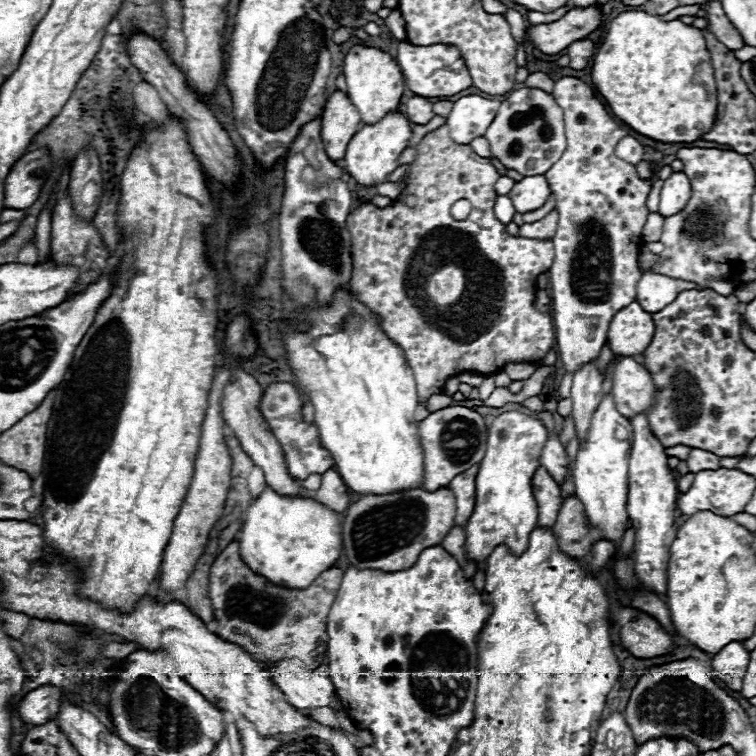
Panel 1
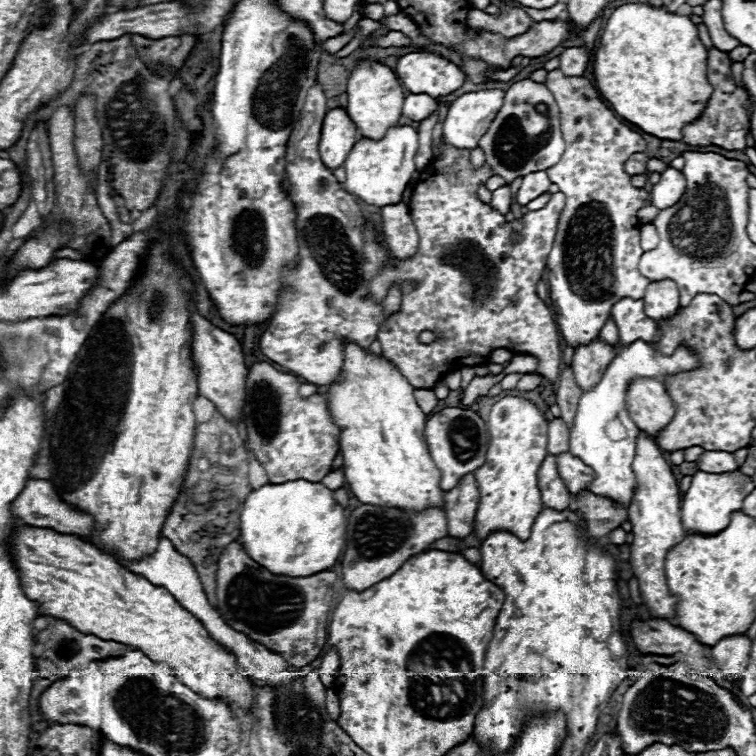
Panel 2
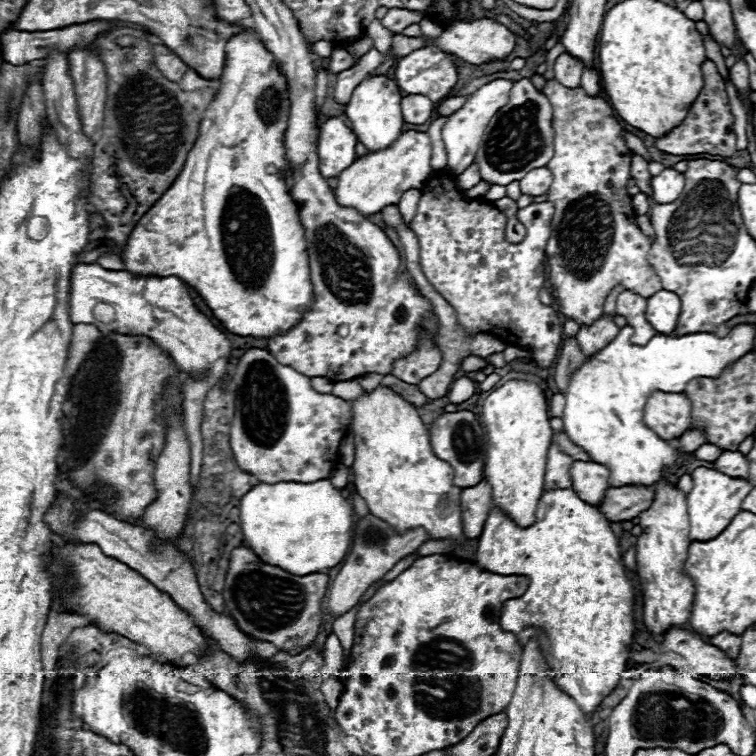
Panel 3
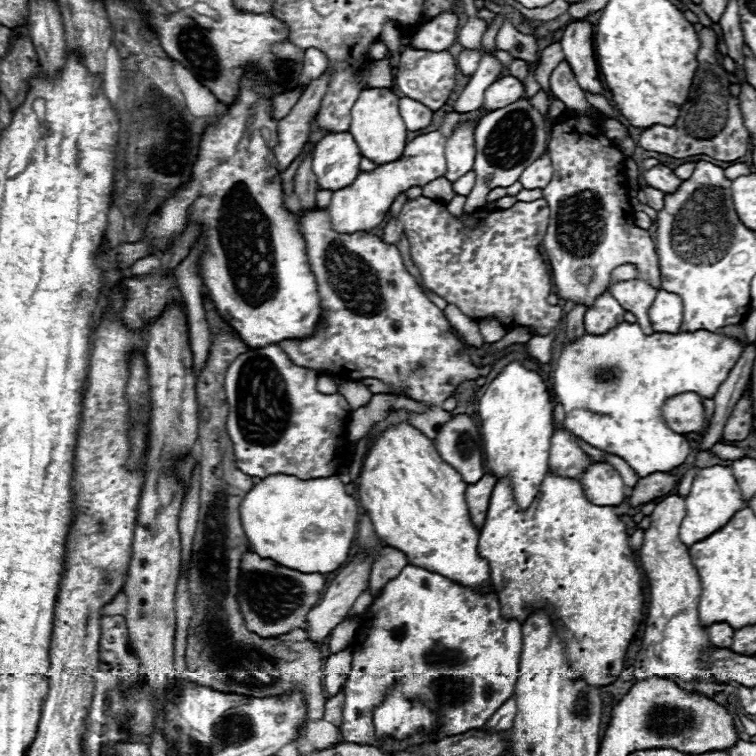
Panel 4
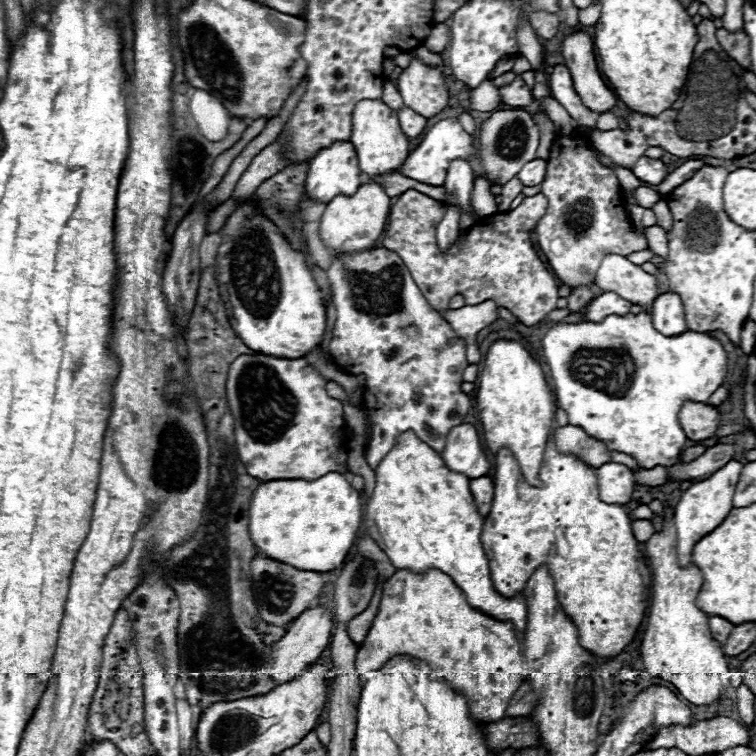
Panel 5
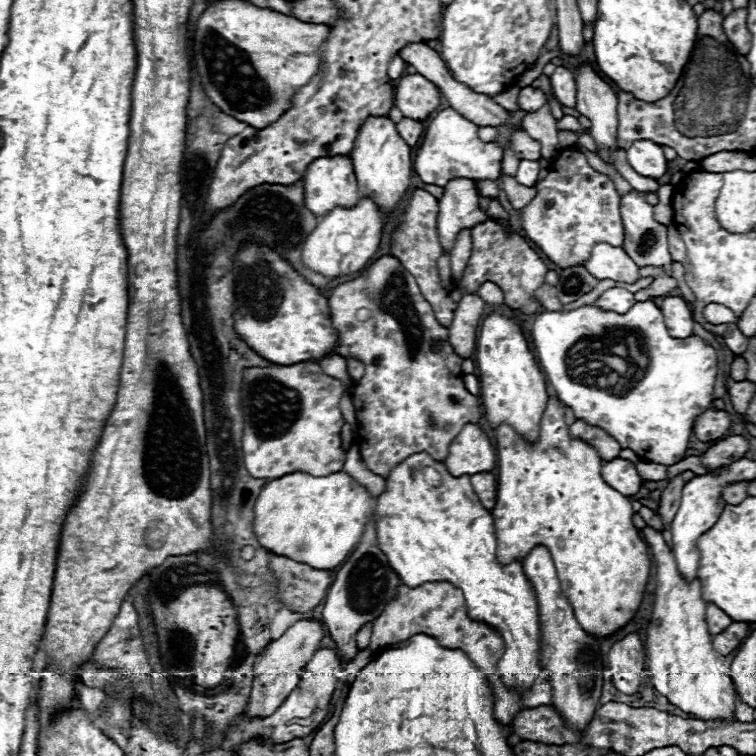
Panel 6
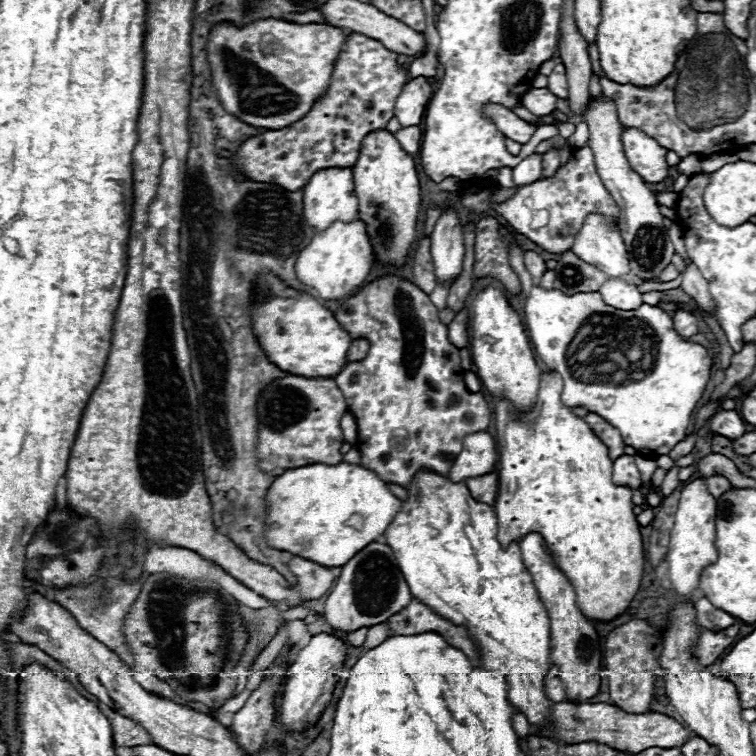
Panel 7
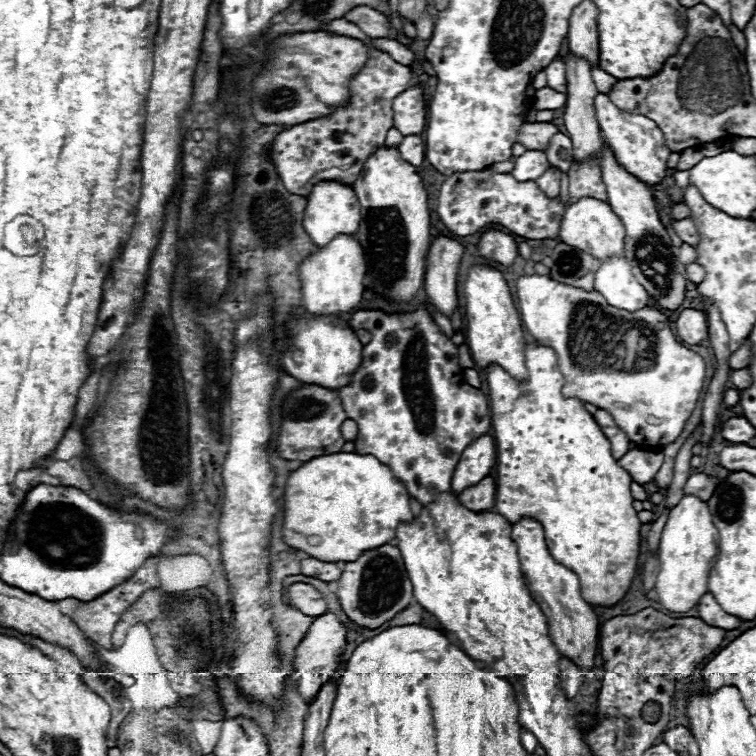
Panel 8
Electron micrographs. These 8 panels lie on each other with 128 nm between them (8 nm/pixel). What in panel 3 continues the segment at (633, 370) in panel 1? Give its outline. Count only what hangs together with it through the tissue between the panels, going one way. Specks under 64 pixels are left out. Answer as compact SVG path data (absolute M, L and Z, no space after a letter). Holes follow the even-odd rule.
M654 392L646 402L644 422L664 440L674 440L692 426L692 402L686 394Z

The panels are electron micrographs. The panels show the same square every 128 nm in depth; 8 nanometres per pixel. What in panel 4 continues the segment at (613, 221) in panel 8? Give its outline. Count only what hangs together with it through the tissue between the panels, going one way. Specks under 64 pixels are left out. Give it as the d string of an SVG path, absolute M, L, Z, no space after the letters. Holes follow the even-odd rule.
M632 278L632 280L622 280L610 286L612 296L622 304L624 310L630 310L632 314L636 314L640 328L646 334L652 334L652 324L650 324L650 306L658 294L656 288L652 288L646 280L640 278Z

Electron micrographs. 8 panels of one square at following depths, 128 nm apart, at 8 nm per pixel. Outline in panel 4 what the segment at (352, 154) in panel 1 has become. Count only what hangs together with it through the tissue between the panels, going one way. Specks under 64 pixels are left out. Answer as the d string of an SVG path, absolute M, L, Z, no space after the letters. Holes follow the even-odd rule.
M434 130L408 142L400 160L382 164L374 172L360 172L352 186L346 186L332 194L328 214L334 230L338 230L340 234L354 234L354 232L370 232L372 228L376 228L388 216L390 206L398 192L408 190L410 186L424 186L446 174L444 150L446 150L446 136L442 136L440 130Z

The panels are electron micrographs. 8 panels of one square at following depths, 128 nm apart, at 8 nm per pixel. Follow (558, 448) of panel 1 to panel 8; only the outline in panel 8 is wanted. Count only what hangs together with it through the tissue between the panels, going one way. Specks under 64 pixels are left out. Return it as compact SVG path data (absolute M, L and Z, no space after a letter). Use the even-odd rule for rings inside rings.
M634 448L628 454L624 454L618 460L618 464L632 476L634 482L646 484L646 482L654 480L654 474L660 470L662 460L664 460L664 454L662 452Z

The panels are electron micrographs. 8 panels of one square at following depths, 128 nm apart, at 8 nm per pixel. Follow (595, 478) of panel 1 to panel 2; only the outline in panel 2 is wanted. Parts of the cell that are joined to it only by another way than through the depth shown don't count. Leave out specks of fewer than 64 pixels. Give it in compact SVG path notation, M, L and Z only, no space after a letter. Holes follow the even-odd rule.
M636 340L630 346L622 346L610 366L604 370L600 382L590 388L588 392L580 394L578 410L574 416L574 426L570 430L570 454L580 458L586 466L596 472L596 480L590 486L590 492L600 496L610 496L620 504L628 504L636 490L636 474L632 470L632 460L636 456L636 440L638 440L638 426L632 422L628 408L626 408L626 392L632 380L636 378L664 378L674 376L680 372L690 372L700 366L700 360L694 350L688 346L678 346L670 356L662 354L654 344ZM618 420L622 424L624 436L620 440L612 440L608 434L610 422Z

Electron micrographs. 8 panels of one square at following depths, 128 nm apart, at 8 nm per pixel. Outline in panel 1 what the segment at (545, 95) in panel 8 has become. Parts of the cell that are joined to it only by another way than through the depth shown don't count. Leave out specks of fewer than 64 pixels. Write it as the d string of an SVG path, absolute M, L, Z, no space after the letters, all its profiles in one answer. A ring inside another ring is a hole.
M478 94L456 100L446 122L450 138L456 144L470 144L474 138L484 136L498 112L498 106L500 102L496 98L482 98Z

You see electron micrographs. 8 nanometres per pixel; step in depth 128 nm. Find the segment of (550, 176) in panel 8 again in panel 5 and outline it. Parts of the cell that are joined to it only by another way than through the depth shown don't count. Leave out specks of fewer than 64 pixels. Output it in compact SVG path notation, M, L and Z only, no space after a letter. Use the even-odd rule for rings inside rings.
M534 72L534 76L536 76L536 84L534 84L534 88L532 88L534 98L536 98L536 100L548 98L548 96L550 96L550 86L548 86L546 76L544 76L542 72Z

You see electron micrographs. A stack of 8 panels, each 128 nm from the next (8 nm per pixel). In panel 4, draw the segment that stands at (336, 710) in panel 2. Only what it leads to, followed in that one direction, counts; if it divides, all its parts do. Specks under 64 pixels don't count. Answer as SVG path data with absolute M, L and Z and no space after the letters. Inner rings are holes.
M340 650L336 654L330 654L324 666L324 684L328 696L336 696L340 688L350 678L350 664L352 664L352 650Z

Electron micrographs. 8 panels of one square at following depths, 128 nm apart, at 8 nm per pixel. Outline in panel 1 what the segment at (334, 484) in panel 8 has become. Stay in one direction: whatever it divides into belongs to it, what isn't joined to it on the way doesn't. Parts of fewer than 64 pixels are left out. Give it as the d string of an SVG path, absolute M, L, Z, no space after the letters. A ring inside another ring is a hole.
M270 486L262 490L262 494L250 504L246 510L246 518L240 530L240 554L242 560L258 574L266 576L274 584L282 584L288 588L306 588L312 580L318 578L320 572L332 568L332 564L340 558L342 552L342 524L338 522L338 514L328 506L320 504L310 496L282 496Z

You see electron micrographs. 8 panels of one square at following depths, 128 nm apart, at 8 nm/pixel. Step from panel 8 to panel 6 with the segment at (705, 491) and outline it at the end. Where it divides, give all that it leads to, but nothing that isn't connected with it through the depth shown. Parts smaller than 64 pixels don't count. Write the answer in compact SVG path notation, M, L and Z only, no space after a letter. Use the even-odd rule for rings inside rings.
M736 482L736 484L730 484L722 490L722 498L728 502L728 504L738 504L746 498L746 482Z

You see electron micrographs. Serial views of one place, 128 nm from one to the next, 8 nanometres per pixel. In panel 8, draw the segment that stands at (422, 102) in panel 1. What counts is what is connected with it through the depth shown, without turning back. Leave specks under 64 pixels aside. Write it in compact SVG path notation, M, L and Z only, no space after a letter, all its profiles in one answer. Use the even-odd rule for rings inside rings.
M406 136L398 146L400 156L412 166L422 166L424 162L424 138L422 136Z

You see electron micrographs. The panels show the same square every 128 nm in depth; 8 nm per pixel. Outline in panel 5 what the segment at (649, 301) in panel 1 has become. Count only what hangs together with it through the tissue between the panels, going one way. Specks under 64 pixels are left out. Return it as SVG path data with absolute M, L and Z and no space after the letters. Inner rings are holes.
M664 292L654 300L654 314L652 314L654 328L666 336L676 336L688 330L684 304L682 298L674 292Z

